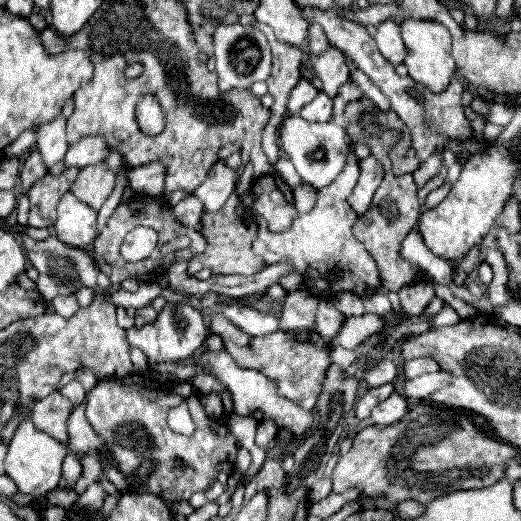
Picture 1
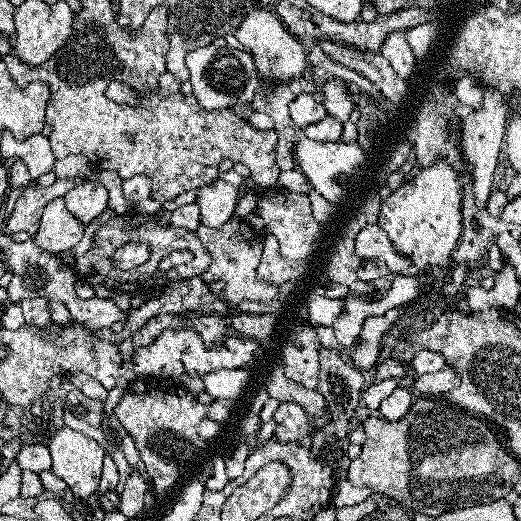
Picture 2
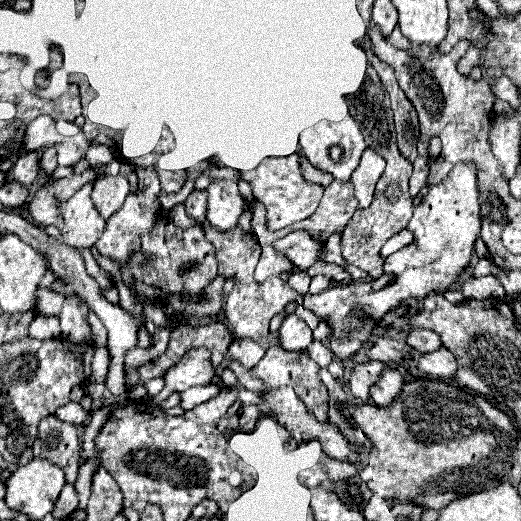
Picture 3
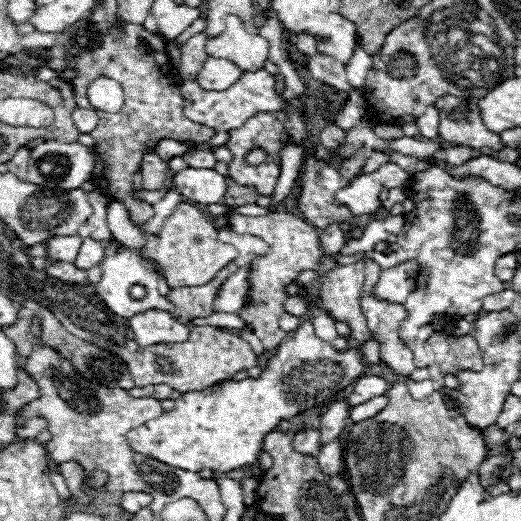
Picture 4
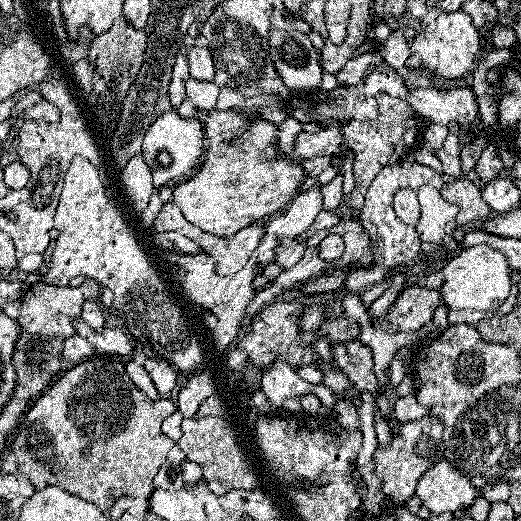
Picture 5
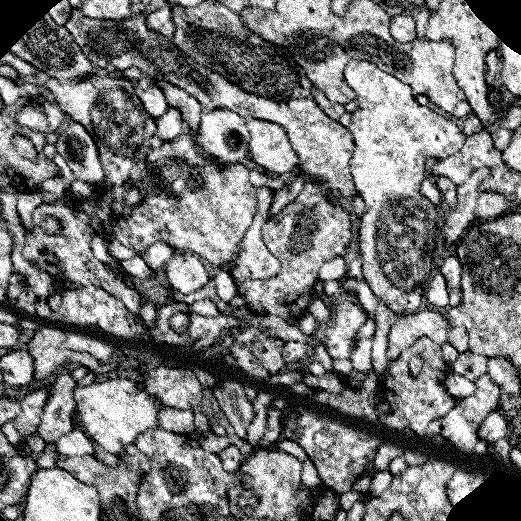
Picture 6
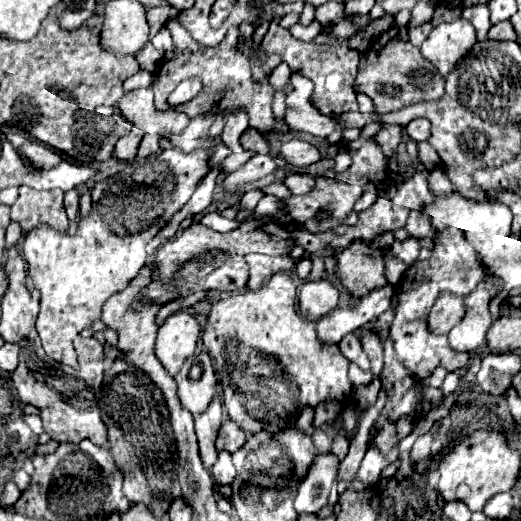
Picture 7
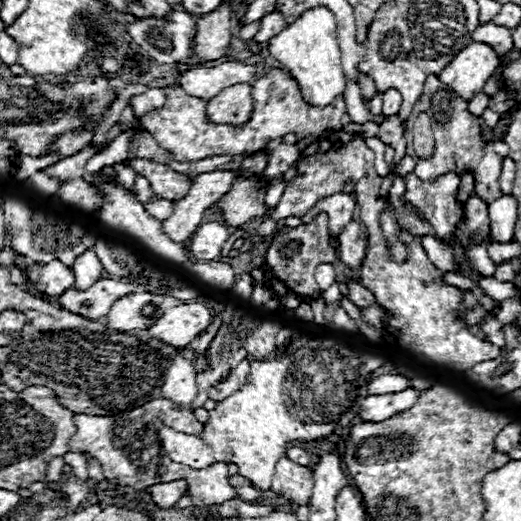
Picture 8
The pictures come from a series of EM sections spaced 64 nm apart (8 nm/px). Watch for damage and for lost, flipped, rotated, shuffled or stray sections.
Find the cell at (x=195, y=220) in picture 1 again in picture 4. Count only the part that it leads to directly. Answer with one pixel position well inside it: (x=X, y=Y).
(x=198, y=159)

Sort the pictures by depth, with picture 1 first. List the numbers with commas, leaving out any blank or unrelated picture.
1, 2, 3, 4, 5, 6, 7, 8

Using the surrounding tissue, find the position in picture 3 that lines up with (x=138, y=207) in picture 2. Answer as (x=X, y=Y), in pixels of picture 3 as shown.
(x=151, y=197)

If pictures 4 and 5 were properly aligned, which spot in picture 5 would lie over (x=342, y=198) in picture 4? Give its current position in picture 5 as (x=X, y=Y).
(x=277, y=354)

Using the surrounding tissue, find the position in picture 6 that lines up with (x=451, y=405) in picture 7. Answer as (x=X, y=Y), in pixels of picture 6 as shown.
(x=22, y=286)

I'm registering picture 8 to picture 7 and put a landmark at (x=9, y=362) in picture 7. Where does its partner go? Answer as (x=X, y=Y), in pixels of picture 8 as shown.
(x=159, y=495)

